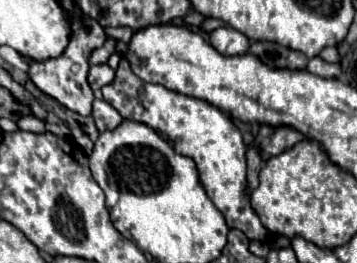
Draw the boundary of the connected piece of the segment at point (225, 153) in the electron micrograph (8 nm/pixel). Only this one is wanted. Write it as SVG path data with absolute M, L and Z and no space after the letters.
M124 57L116 69L114 83L102 87L102 95L110 105L114 105L114 109L118 109L118 113L122 113L124 119L140 121L152 127L168 143L172 143L180 155L194 159L200 173L200 183L204 185L212 203L226 217L230 229L242 231L250 241L272 243L274 233L262 225L258 213L254 213L254 207L250 205L250 189L246 181L246 145L242 133L224 111L202 99L170 91L162 85L144 83L132 73L130 63Z

